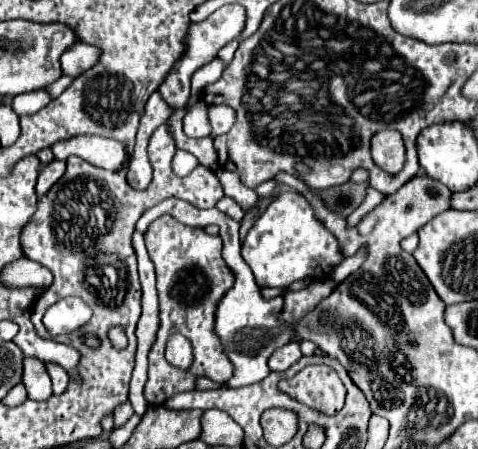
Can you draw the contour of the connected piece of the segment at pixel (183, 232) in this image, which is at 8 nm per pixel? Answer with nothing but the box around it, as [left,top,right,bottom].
[144,216,234,406]

